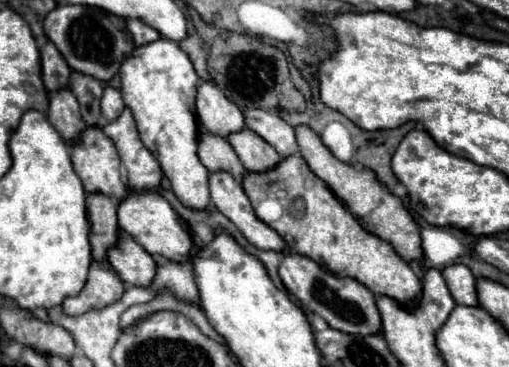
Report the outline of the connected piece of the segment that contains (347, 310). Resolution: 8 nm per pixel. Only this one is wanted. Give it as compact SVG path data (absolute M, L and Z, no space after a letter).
M289 253L279 265L279 277L289 293L293 293L307 309L323 317L333 329L353 333L353 335L371 335L381 331L381 315L375 305L375 295L351 277L335 277L325 271L313 259L307 259L299 253Z

